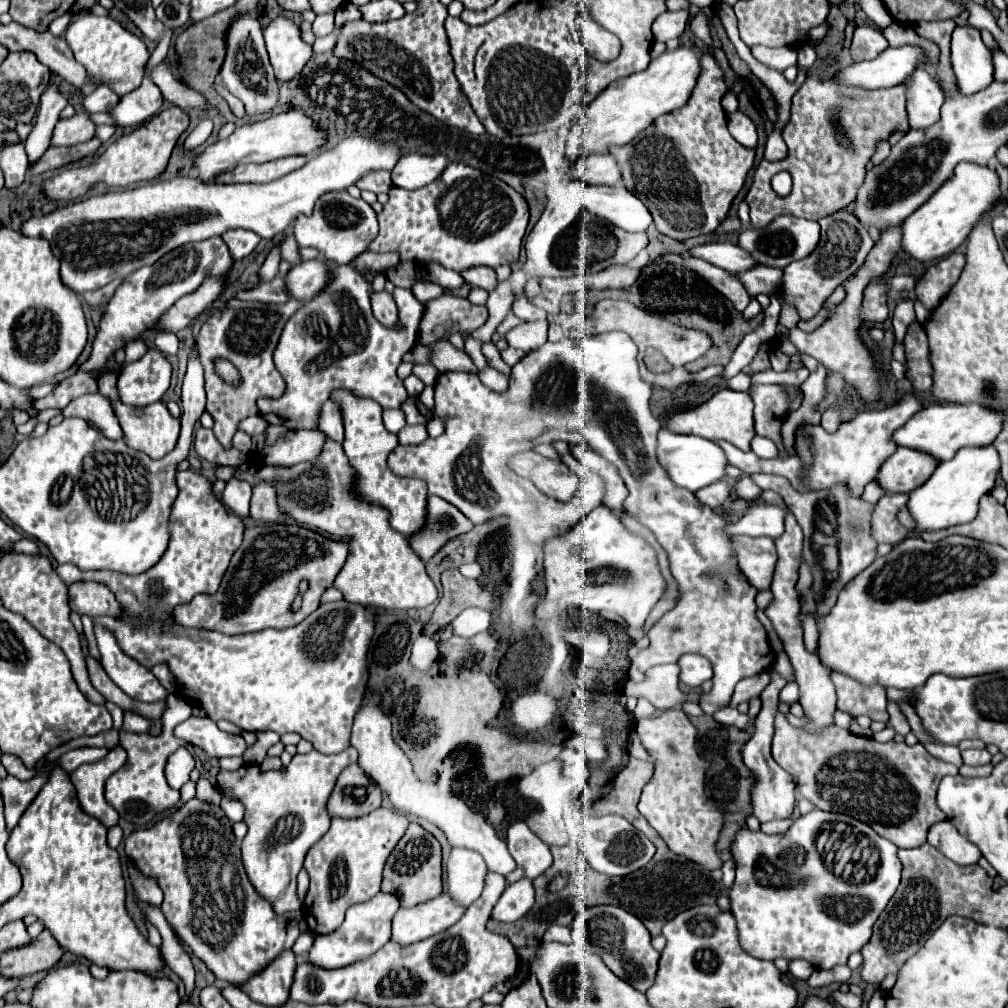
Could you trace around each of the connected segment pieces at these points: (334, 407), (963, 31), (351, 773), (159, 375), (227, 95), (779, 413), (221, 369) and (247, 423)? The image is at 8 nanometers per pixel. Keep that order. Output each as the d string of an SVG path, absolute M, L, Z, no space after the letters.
M326 401L320 409L318 417L318 429L322 429L330 439L342 441L344 439L344 421L342 411L336 401Z
M956 27L952 33L952 69L962 95L982 91L994 81L992 53L976 27Z
M354 763L344 769L328 801L332 817L364 817L382 805L382 789Z
M150 349L146 357L128 363L118 377L120 399L126 405L144 407L148 403L160 401L170 387L172 365L158 351Z
M216 81L216 91L228 101L228 105L230 105L230 109L232 109L232 113L234 113L234 117L238 117L238 119L244 119L244 105L220 83L220 81Z
M754 385L750 389L750 393L756 403L756 407L754 407L756 433L772 439L780 449L780 457L786 457L782 439L780 439L780 427L788 415L786 391L780 385Z
M225 359L216 360L216 371L224 377L224 380L233 385L238 385L240 382L240 375L234 365Z
M254 415L254 417L248 417L240 423L240 431L246 431L248 435L258 435L258 433L263 433L269 424L260 416Z

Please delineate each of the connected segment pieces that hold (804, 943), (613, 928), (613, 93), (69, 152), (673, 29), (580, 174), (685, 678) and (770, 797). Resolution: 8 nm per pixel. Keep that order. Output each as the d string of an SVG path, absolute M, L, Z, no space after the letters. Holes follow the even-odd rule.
M812 809L806 815L800 815L792 827L788 829L788 833L784 835L764 835L762 831L748 831L748 827L744 827L738 835L736 841L732 843L732 855L736 861L736 881L728 893L730 901L732 901L732 913L736 917L738 923L738 933L740 933L740 945L746 953L750 953L752 957L758 959L778 959L778 957L786 957L786 959L806 959L808 963L812 963L818 969L832 969L836 965L846 965L848 957L856 951L862 949L862 945L868 943L870 935L872 935L872 925L876 923L876 919L880 917L880 913L884 911L884 907L888 905L888 901L892 899L898 883L900 883L900 871L902 871L902 863L896 855L898 847L892 845L890 841L886 841L884 837L876 835L876 831L872 831L872 827L868 827L866 823L852 819L850 815L844 813L830 813L830 811L818 811ZM828 897L860 897L860 899L828 899Z
M596 905L596 907L590 907L588 911L590 911L590 917L586 919L584 935L586 935L586 941L590 943L590 949L606 963L606 967L614 975L618 975L620 979L630 983L640 993L646 993L654 985L660 953L652 947L650 933L644 927L644 923L640 923L640 919L636 919L636 915L624 911L622 907L616 907L616 905Z
M698 45L678 47L674 51L662 53L644 71L612 83L612 87L608 87L600 97L592 101L592 105L586 107L584 135L580 129L580 139L578 139L576 137L578 131L570 129L566 137L566 157L570 161L576 161L580 157L582 147L588 153L608 153L610 145L630 143L656 117L672 113L674 109L688 103L696 79L700 75L700 57L702 57L702 49Z
M90 139L90 141L74 145L74 147L50 147L44 153L44 157L36 165L32 165L30 173L32 175L40 175L40 173L46 173L46 171L60 169L60 167L64 167L68 163L80 161L80 159L96 153L100 147L102 147L100 139Z
M688 9L662 13L652 25L656 41L670 41L670 39L680 37L680 33L684 31L686 23L688 23Z
M610 153L586 155L572 165L570 177L580 179L588 185L616 185L620 183L620 167Z
M682 655L678 665L682 669L680 681L688 687L700 687L704 681L712 679L712 665L700 655Z
M770 675L770 683L768 687L762 691L760 699L762 699L762 711L756 717L754 723L754 735L750 737L750 741L744 745L742 749L742 757L746 767L754 773L756 777L756 785L752 789L752 807L754 807L754 817L760 823L766 821L774 821L774 819L788 819L794 813L796 807L796 783L794 779L774 761L774 757L770 755L770 743L772 743L772 735L774 735L774 717L778 713L778 695L782 691L782 687L786 685L786 679L780 675Z

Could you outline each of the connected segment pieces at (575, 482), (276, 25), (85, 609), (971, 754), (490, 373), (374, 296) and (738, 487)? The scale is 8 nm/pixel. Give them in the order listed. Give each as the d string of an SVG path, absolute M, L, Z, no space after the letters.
M534 451L516 453L508 461L508 467L520 477L530 479L542 493L558 501L572 499L580 487L580 477L570 467L562 461L546 459Z
M276 17L266 27L264 39L278 83L298 75L312 57L312 45L302 41L300 27L286 17Z
M74 583L68 587L68 605L78 615L122 615L122 607L102 583Z
M970 749L970 751L962 751L962 759L964 759L964 765L986 765L990 763L992 755L986 751L986 749Z
M486 367L486 369L478 371L478 377L480 377L480 381L482 381L484 385L488 385L488 389L492 389L492 391L504 393L504 391L508 389L508 377L506 377L504 373L492 369L492 367Z
M370 289L370 299L372 299L372 311L382 325L386 325L386 327L398 325L398 309L388 291L376 293Z
M744 474L734 486L734 493L745 499L755 499L762 492L749 475Z

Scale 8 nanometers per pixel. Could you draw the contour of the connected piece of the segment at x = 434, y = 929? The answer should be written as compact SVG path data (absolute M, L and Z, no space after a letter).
M448 893L438 895L428 903L400 909L392 921L392 941L400 945L412 945L432 935L438 935L452 927L466 907L458 905Z

